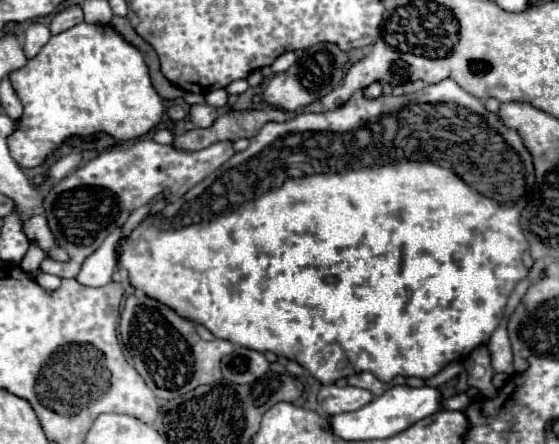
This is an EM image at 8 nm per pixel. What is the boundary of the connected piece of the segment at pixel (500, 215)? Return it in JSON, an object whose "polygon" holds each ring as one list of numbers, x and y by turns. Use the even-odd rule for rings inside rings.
{"polygon":[[453,79,425,85,421,91,401,97,381,95,377,99,367,99,363,91,355,91,339,109,325,113,297,113,285,123,267,123,255,137,249,139,249,147,245,151,235,153,223,163,223,167,207,175,181,199,173,201,171,217,169,213,145,217,131,237,119,243,119,249,123,251,121,265,129,271,133,287,147,291,147,295,155,295,155,299,163,299,163,303,175,307,175,311,179,311,185,319,205,325,215,337,235,341,241,347,251,347,261,353,273,351,275,355,297,361,323,385,331,385,341,377,361,371,371,371,383,381,391,381,395,375,429,379,445,365,463,361,473,349,489,341,503,317,511,291,527,277,527,267,521,259,529,249,529,241,521,231,519,215,525,207,521,189,527,189,531,169,533,159,519,133,505,127,499,117,495,119,495,115,483,107,479,97,463,91],[399,101,409,103,399,107],[429,101,457,101,461,107,455,107,455,103],[335,263,339,263,339,319,335,319,335,281,329,279,335,277]]}

